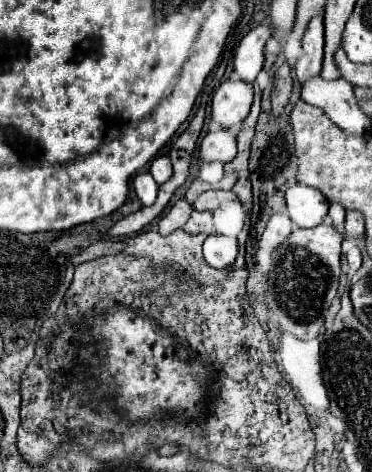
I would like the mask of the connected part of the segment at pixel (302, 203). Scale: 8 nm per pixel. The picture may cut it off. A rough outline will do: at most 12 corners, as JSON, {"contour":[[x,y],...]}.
{"contour":[[297,183],[285,193],[297,227],[317,227],[329,211],[325,195]]}

